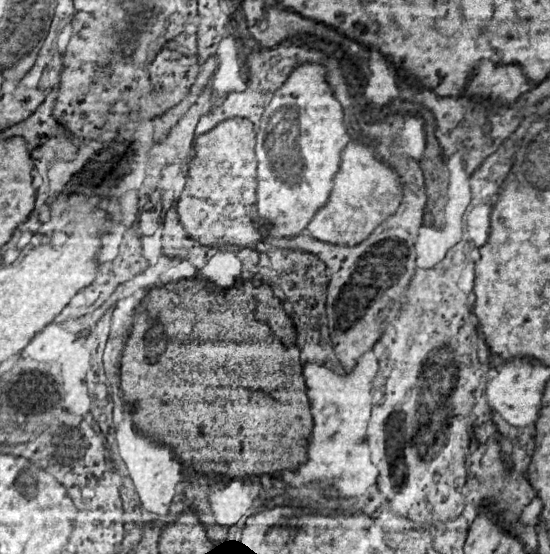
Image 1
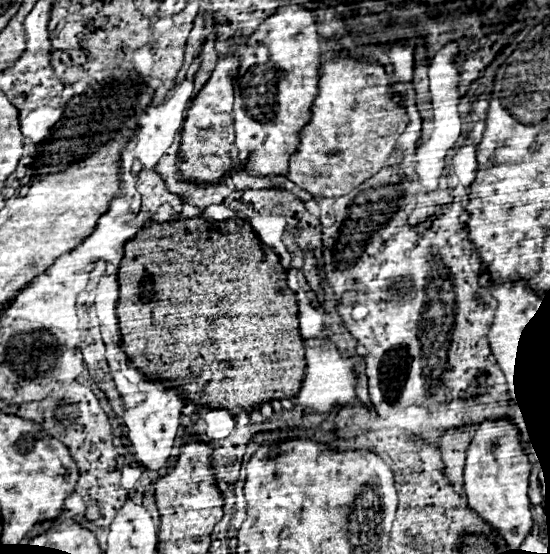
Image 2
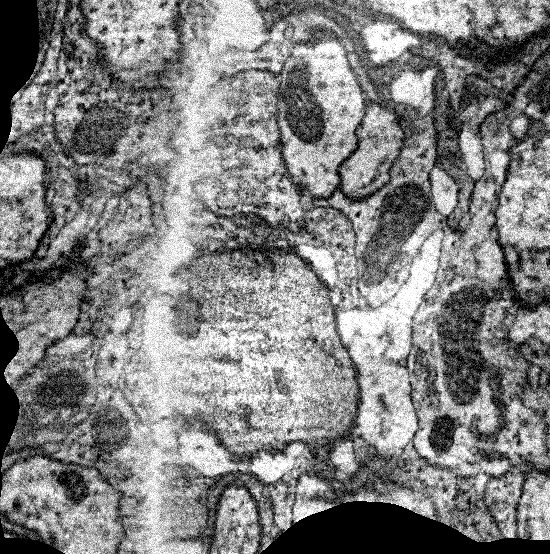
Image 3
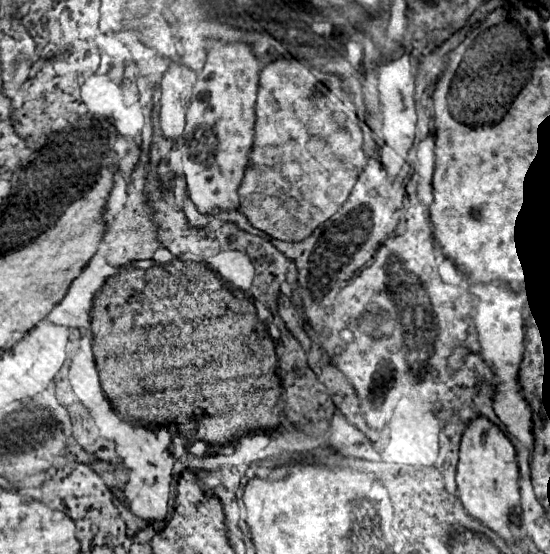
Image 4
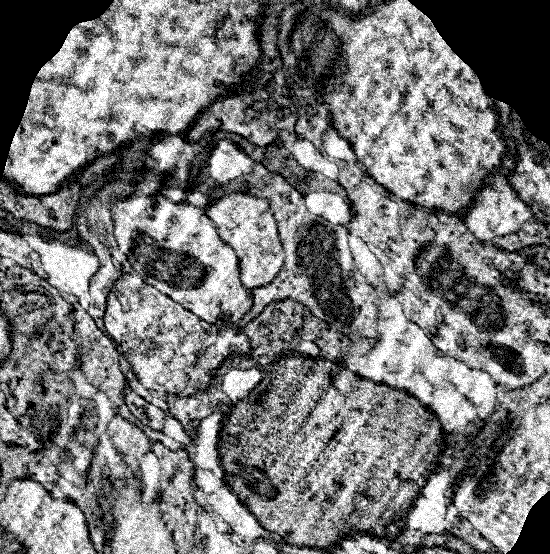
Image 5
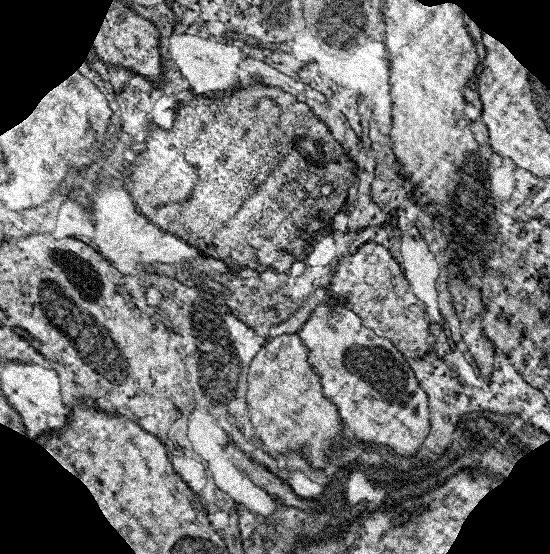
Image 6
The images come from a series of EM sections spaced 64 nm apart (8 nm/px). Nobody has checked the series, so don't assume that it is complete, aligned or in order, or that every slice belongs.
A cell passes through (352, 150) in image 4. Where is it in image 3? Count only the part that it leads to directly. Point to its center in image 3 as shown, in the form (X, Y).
(381, 138)

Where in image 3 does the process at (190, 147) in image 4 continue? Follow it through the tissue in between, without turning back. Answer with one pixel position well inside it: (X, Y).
(321, 103)

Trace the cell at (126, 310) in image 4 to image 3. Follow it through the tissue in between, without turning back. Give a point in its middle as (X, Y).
(251, 348)

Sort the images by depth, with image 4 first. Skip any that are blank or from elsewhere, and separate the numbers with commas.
4, 2, 6, 1, 5, 3

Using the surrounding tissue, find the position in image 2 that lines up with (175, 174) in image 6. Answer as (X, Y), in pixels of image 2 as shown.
(254, 379)

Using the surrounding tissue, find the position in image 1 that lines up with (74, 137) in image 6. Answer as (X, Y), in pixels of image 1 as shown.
(294, 521)

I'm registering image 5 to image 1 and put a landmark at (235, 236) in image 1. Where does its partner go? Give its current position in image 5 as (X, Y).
(207, 351)

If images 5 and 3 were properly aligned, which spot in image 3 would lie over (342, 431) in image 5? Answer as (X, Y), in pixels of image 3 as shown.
(282, 340)

